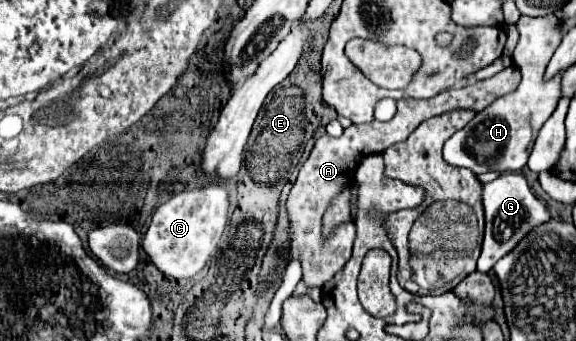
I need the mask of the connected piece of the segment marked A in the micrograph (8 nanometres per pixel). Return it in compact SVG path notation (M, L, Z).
M515 65L499 71L497 75L477 81L473 85L461 87L461 89L449 89L443 91L431 99L399 99L397 101L397 113L391 121L371 121L371 123L361 123L361 125L351 125L343 131L341 137L331 137L323 135L317 139L309 159L299 171L299 177L289 193L287 199L287 217L289 217L289 245L283 251L283 265L289 265L291 261L299 259L303 267L303 281L307 287L323 287L351 257L353 249L353 239L355 239L355 225L351 221L339 223L331 231L329 237L323 237L323 215L331 201L347 187L353 183L353 175L357 165L361 163L363 157L373 155L373 153L383 153L387 147L405 141L417 127L429 117L441 115L445 111L457 109L457 107L467 107L475 111L483 111L489 107L495 99L515 91L519 85L519 69Z

